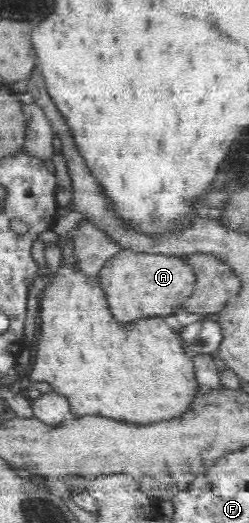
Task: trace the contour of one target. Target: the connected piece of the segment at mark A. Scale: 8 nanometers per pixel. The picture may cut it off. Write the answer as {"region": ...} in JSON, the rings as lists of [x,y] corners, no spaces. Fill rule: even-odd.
{"region":[[[121,249],[100,267],[97,277],[96,283],[106,295],[114,321],[120,325],[176,313],[176,309],[185,307],[184,303],[195,289],[194,272],[184,260],[164,254],[139,254]]]}

